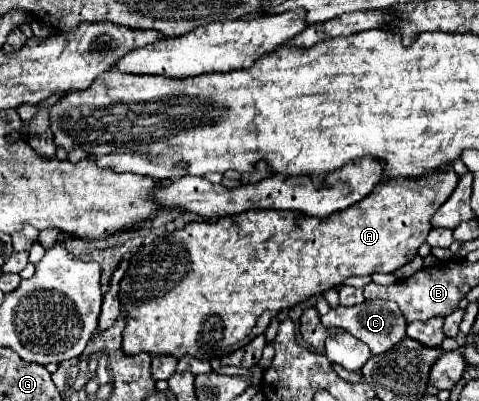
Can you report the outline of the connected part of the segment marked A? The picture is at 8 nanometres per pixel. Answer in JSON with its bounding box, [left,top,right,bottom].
[120,172,458,360]

